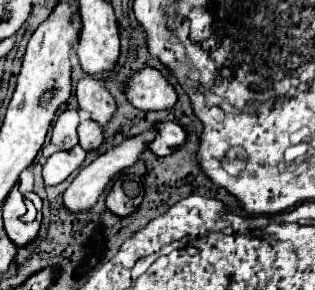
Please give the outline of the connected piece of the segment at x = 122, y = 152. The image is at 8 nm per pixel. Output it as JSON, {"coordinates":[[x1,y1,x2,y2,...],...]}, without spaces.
{"coordinates":[[149,129,149,131,143,131,141,135,125,139,121,145,117,145,111,151,99,155,91,165,83,167,79,171,79,175,73,179,73,183,67,187,67,191,63,193,63,205,65,205,65,209,69,213,75,213,75,215,91,211,91,207,95,207,97,199,105,193,107,185,115,179,115,175,121,175,123,169,135,165,141,159,141,155,147,151,147,143,151,143,151,139,155,139,155,129]]}

